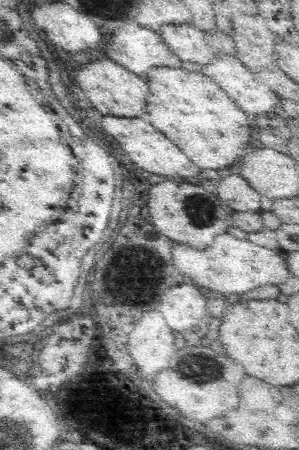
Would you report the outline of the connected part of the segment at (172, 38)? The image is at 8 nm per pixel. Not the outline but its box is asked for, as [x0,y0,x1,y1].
[159,24,213,65]

